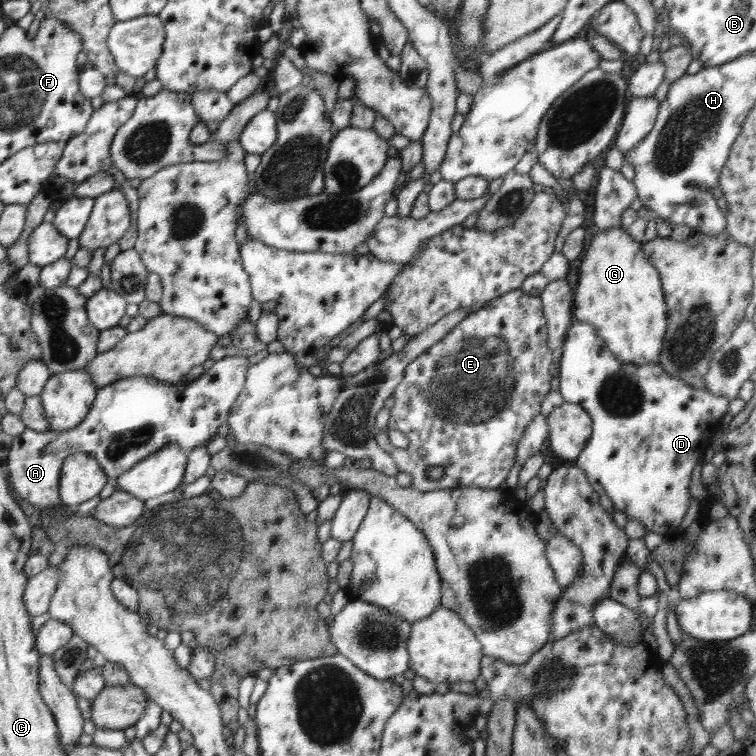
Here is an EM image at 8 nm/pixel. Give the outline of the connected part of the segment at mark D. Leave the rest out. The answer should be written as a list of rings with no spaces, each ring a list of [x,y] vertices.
[[[572,322],[563,342],[559,368],[558,391],[564,401],[582,406],[592,418],[590,440],[573,464],[583,470],[599,495],[608,496],[616,510],[622,510],[628,522],[640,522],[647,532],[667,537],[679,534],[678,527],[690,506],[688,486],[692,471],[722,430],[720,422],[728,412],[728,398],[714,397],[714,394],[693,388],[680,378],[672,378],[657,362],[620,362],[597,335],[596,327],[588,322]]]

